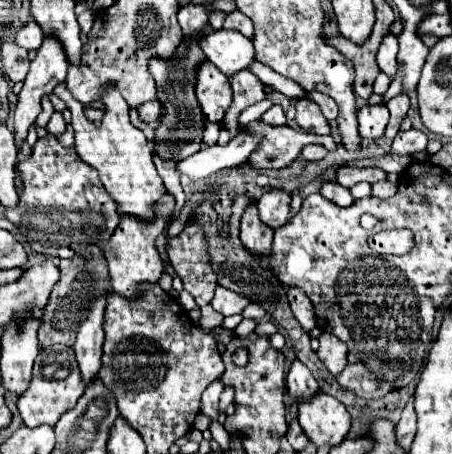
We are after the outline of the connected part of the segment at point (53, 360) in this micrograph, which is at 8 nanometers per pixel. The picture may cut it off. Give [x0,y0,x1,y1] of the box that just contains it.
[18,345,86,427]

